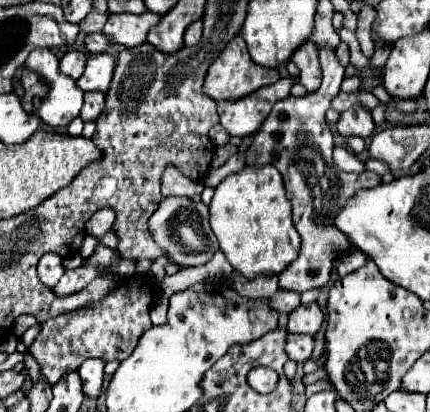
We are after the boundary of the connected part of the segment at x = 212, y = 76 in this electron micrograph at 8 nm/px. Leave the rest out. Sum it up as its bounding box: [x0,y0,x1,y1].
[203,34,281,100]

